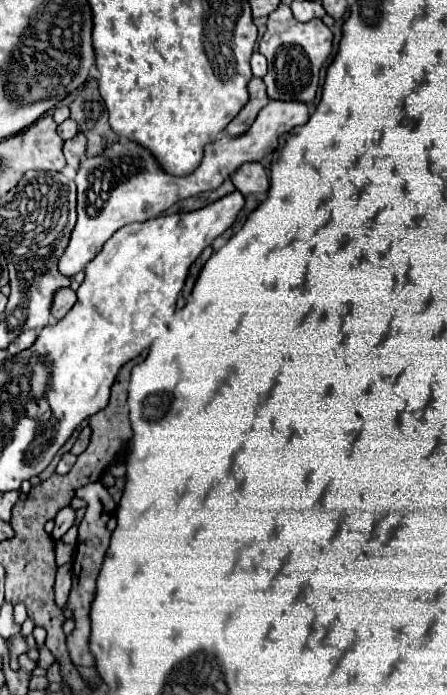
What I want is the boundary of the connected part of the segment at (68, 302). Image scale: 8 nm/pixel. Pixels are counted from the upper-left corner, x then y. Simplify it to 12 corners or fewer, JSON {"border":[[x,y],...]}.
{"border":[[60,289],[52,301],[54,319],[64,319],[76,303],[72,289]]}

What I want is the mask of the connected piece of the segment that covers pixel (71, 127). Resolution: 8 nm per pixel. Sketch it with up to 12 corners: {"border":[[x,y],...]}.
{"border":[[72,119],[58,125],[62,139],[72,139],[78,133],[78,125]]}

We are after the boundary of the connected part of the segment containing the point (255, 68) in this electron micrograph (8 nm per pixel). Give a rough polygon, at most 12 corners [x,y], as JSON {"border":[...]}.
{"border":[[256,51],[250,59],[252,75],[266,75],[266,57]]}

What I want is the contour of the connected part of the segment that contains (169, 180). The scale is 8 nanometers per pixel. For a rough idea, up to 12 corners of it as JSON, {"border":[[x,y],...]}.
{"border":[[270,101],[244,135],[218,135],[184,177],[118,141],[84,157],[74,277],[120,227],[220,187],[260,161],[308,105]]}

